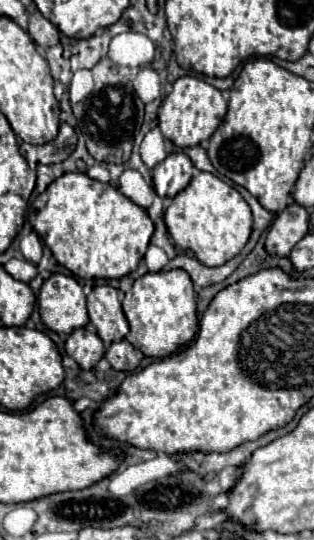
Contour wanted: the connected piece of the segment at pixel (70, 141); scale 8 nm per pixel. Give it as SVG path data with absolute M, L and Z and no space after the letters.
M62 122L60 132L52 142L38 147L24 142L20 144L19 151L27 161L38 158L40 164L56 164L64 162L74 152L74 148L76 148L76 132L72 126Z

